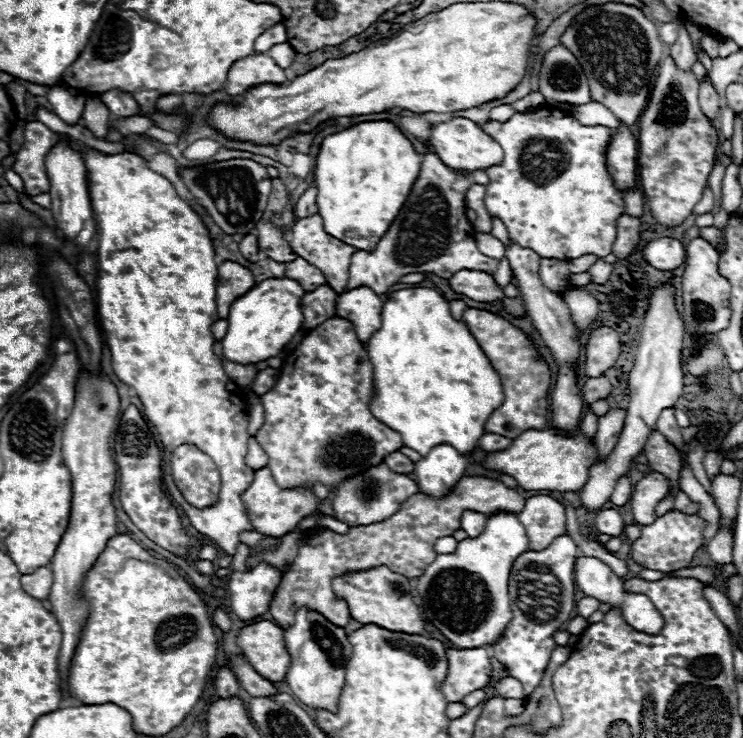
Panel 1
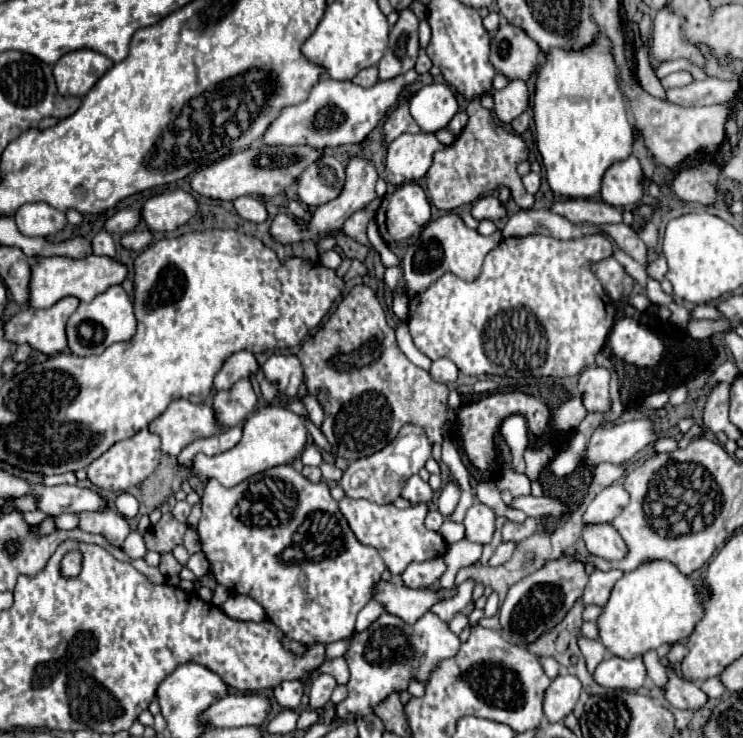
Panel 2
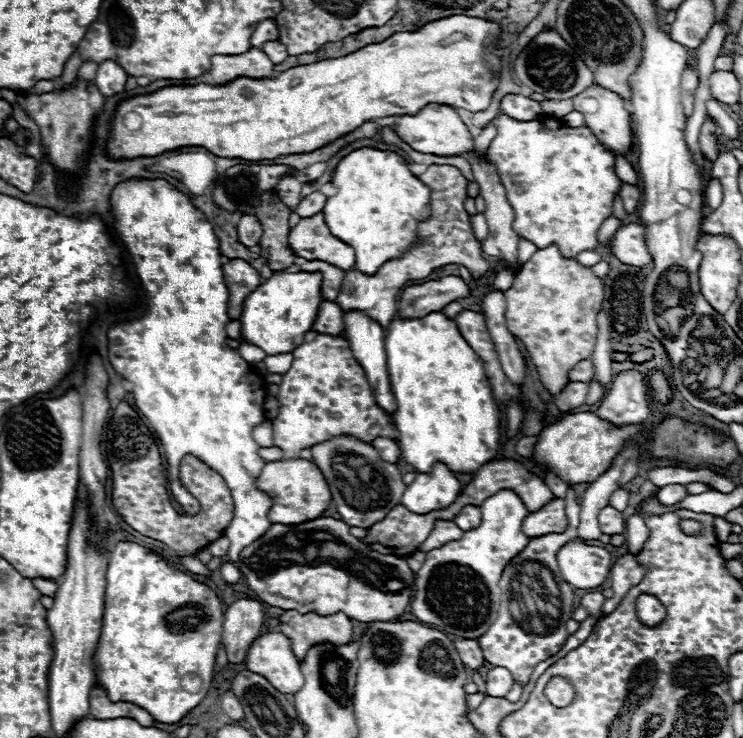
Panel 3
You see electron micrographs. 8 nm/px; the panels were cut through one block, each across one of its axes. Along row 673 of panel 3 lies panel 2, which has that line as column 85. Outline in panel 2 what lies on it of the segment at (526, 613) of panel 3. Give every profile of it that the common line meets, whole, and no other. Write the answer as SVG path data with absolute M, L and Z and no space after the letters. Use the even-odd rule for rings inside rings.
M106 508L106 512L78 512L78 528L92 534L102 534L112 546L122 546L130 526L126 518Z

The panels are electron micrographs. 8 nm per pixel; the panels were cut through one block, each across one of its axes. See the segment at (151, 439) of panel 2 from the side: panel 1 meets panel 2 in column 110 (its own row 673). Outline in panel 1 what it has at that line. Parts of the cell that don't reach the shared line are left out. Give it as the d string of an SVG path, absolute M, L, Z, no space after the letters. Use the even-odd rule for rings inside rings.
M450 648L448 674L442 684L442 694L448 702L462 702L462 698L474 690L484 688L490 682L490 656L486 648Z

